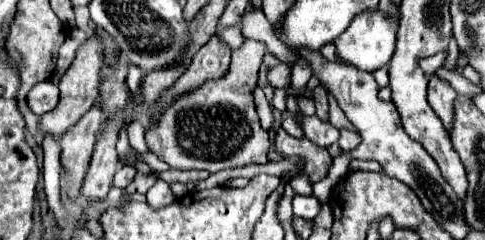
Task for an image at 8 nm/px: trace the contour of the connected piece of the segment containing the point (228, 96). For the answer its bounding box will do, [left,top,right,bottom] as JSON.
[145,40,271,174]

